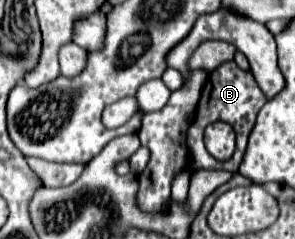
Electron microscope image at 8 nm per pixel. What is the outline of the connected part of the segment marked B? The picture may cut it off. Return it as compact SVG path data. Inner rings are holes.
M226 62L218 70L214 70L204 84L200 102L196 106L196 118L194 118L192 126L188 128L188 134L186 134L186 144L188 144L190 156L192 156L192 168L208 168L208 170L210 168L220 168L220 170L236 172L240 162L242 162L242 156L244 156L244 150L246 150L246 144L248 144L248 136L250 136L250 130L254 128L258 110L264 104L266 104L266 96L258 88L254 76L250 72L240 70L236 66L236 62ZM218 120L228 122L236 132L236 152L234 152L234 158L230 162L218 162L208 152L204 152L204 140L202 140L204 126L208 126L210 122L218 122Z

